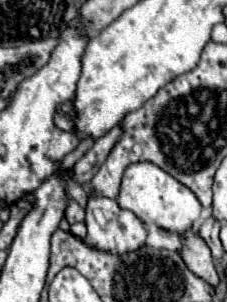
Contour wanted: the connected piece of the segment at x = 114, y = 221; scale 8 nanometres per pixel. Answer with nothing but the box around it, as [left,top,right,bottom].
[85,194,147,254]

